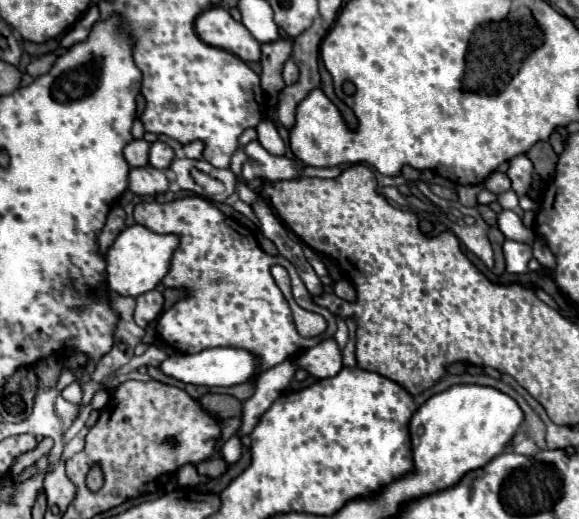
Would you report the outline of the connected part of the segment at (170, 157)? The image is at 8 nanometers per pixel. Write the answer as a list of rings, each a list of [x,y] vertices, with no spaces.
[[[156,141],[150,145],[150,165],[164,171],[170,167],[170,163],[174,161],[174,151],[162,143],[162,141]]]

